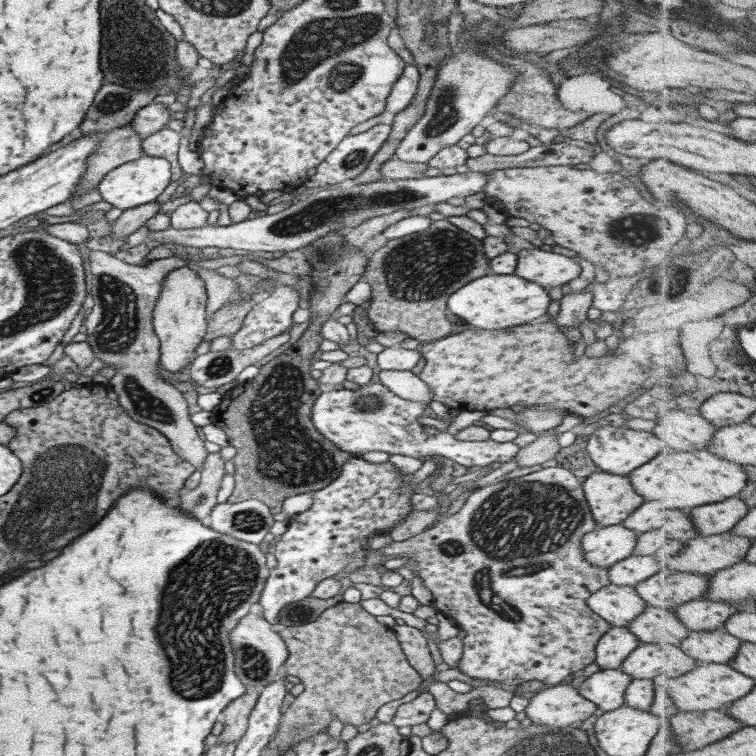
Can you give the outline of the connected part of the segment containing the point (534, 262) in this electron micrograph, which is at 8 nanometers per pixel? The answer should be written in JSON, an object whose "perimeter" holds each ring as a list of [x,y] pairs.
{"perimeter":[[[537,243],[534,248],[519,250],[516,256],[516,267],[512,273],[543,288],[560,287],[579,276],[579,265],[571,257],[540,250]]]}

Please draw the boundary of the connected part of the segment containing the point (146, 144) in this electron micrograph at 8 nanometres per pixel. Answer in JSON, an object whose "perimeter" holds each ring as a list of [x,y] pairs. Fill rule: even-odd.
{"perimeter":[[[162,128],[142,139],[142,154],[165,158],[170,163],[170,181],[175,182],[182,175],[177,163],[177,148],[179,148],[179,133],[168,128]]]}

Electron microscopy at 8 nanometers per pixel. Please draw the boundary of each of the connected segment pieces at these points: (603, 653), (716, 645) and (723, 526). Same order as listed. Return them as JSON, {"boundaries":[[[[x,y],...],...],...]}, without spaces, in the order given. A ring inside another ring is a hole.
{"boundaries":[[[[610,626],[594,647],[594,662],[603,669],[617,669],[638,645],[642,639],[637,639],[627,627]]],[[[725,628],[711,631],[690,631],[689,637],[681,641],[686,654],[701,663],[730,663],[742,646],[742,640]]],[[[737,496],[699,506],[699,510],[692,513],[695,514],[695,525],[702,537],[730,532],[746,518],[749,511],[747,503]]]]}

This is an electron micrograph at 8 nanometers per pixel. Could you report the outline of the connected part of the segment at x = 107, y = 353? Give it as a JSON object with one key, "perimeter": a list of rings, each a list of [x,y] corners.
{"perimeter":[[[102,251],[91,252],[89,259],[91,289],[89,295],[93,300],[93,307],[86,312],[82,324],[85,327],[85,342],[91,347],[94,357],[99,358],[103,364],[108,364],[115,370],[115,373],[108,379],[108,385],[116,394],[116,401],[124,408],[127,416],[139,422],[158,430],[169,441],[171,448],[183,460],[191,463],[195,468],[198,468],[204,463],[204,458],[207,456],[207,450],[203,447],[203,442],[197,435],[195,425],[191,422],[187,414],[187,405],[181,392],[177,391],[175,387],[165,383],[161,376],[157,373],[157,361],[159,360],[159,341],[152,329],[152,317],[154,314],[155,302],[157,302],[157,294],[161,278],[165,274],[169,274],[171,270],[186,266],[187,263],[193,263],[197,267],[208,270],[215,270],[220,266],[230,264],[231,266],[239,264],[242,260],[241,255],[234,253],[231,256],[215,256],[211,259],[195,261],[194,258],[190,260],[183,260],[179,257],[171,256],[147,262],[147,264],[129,265],[109,253]]]}

